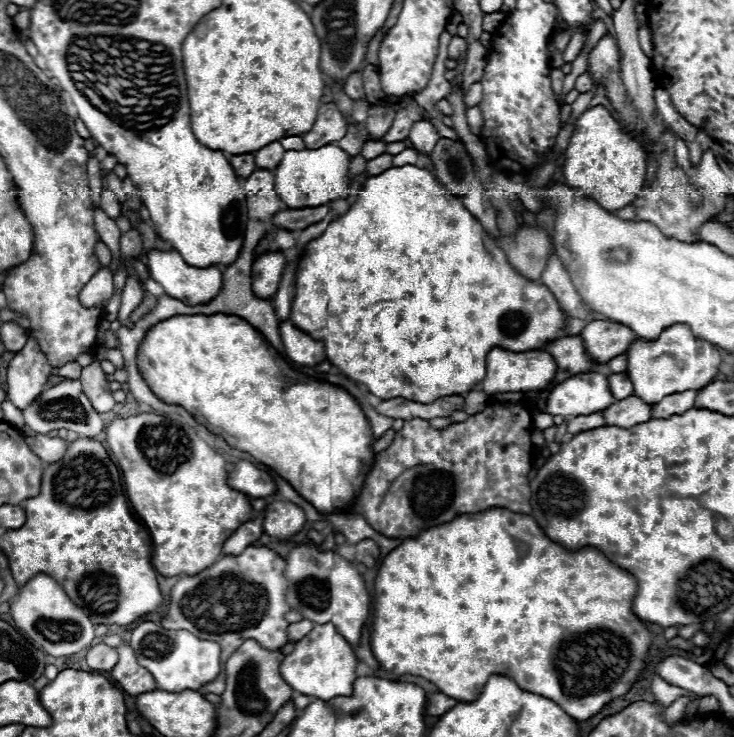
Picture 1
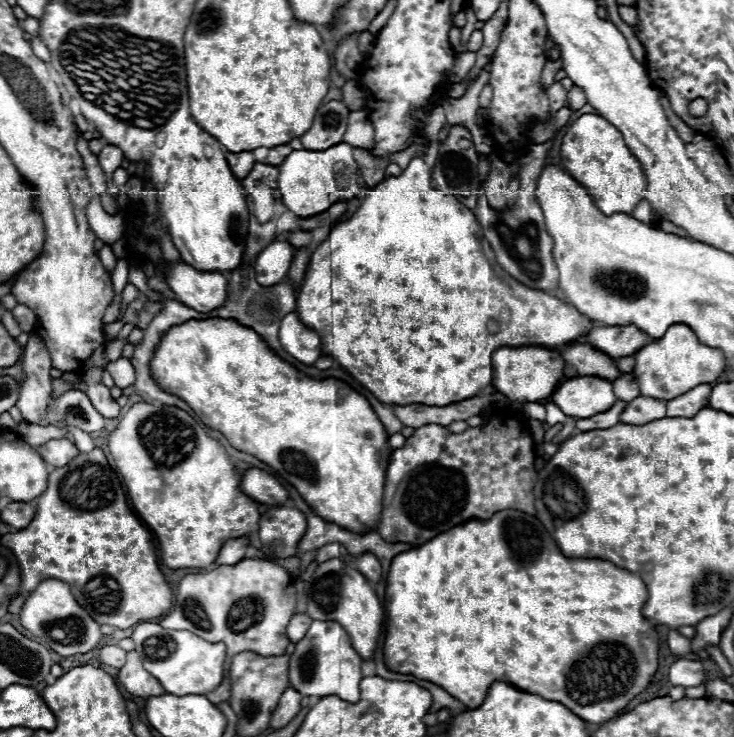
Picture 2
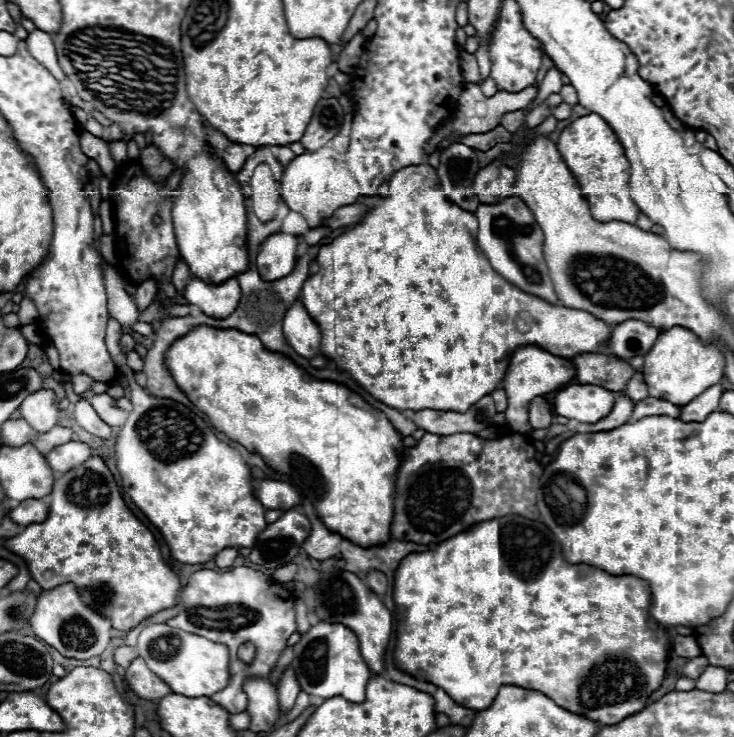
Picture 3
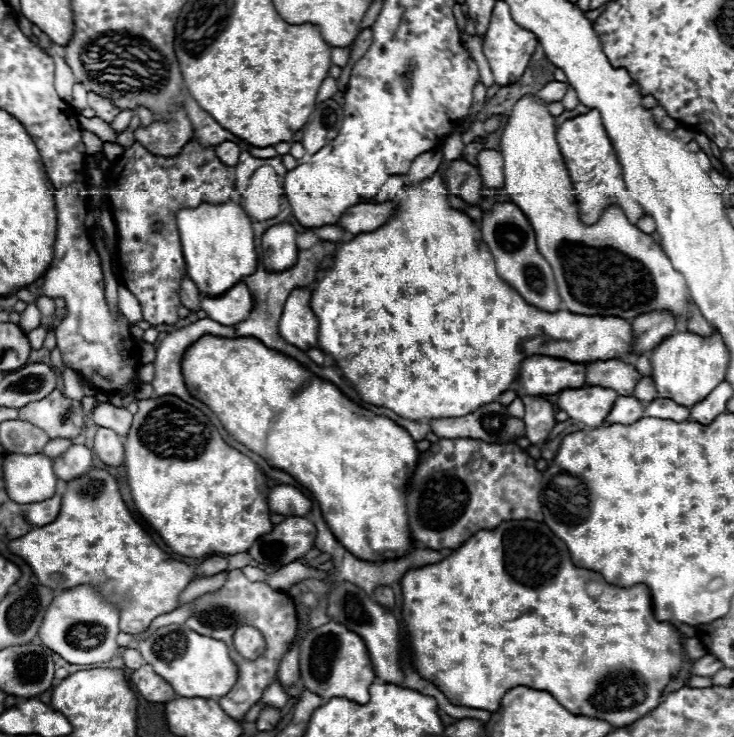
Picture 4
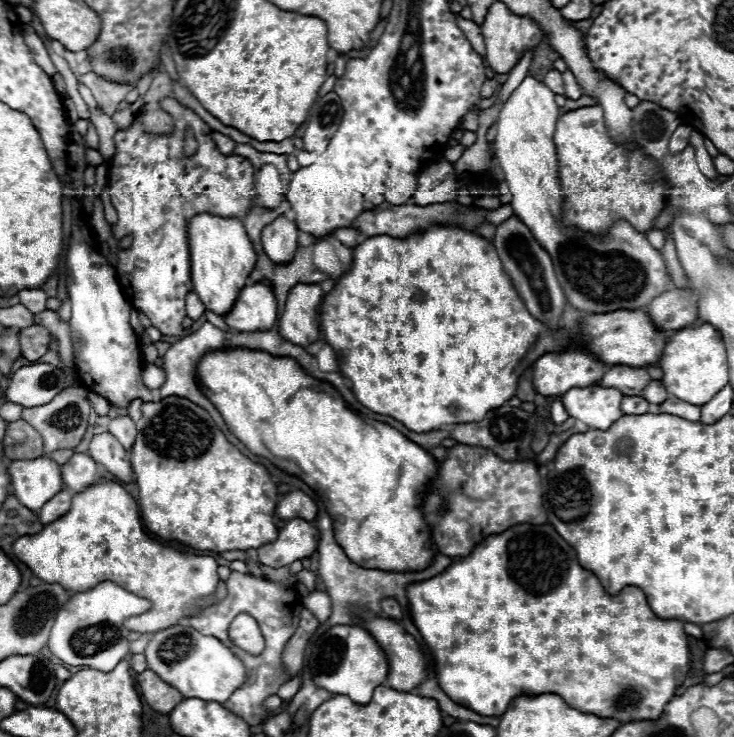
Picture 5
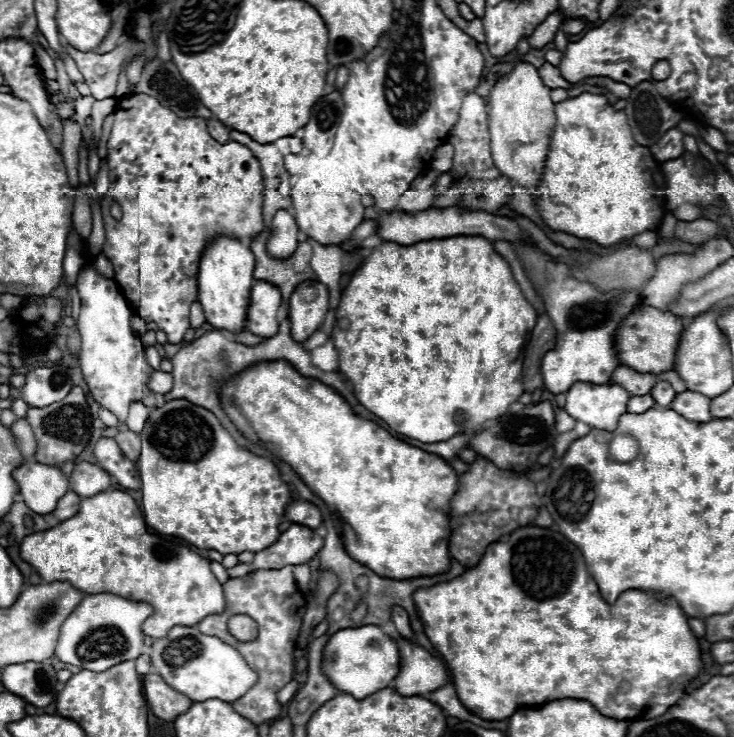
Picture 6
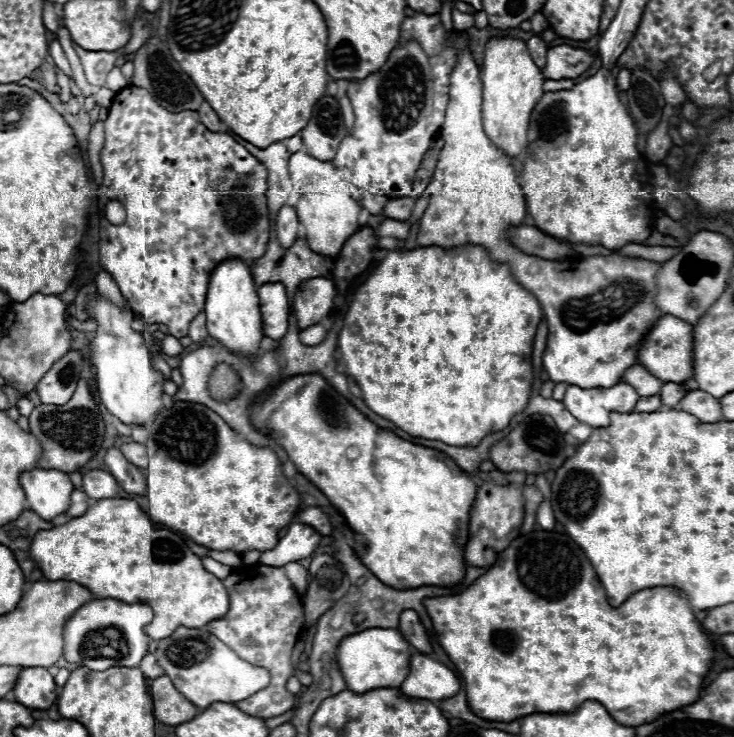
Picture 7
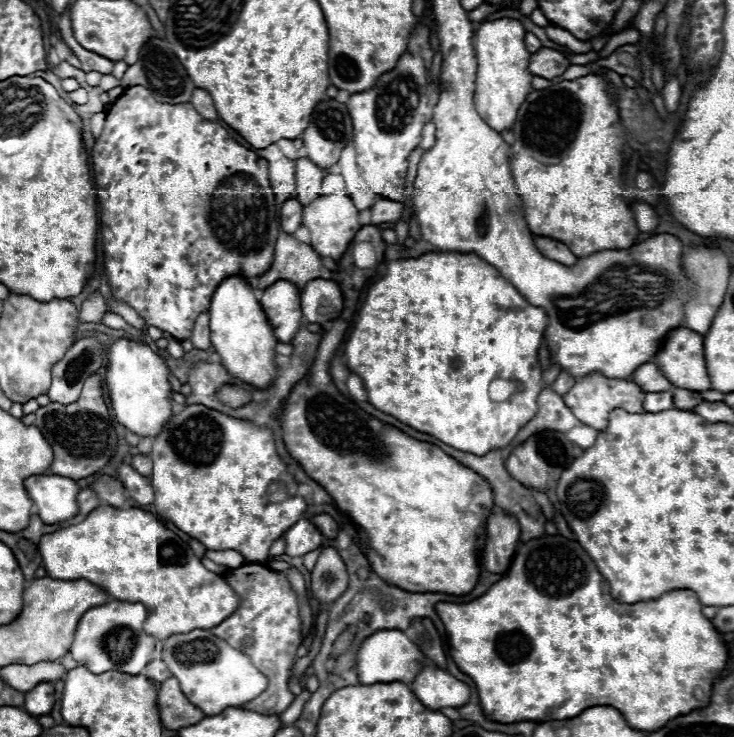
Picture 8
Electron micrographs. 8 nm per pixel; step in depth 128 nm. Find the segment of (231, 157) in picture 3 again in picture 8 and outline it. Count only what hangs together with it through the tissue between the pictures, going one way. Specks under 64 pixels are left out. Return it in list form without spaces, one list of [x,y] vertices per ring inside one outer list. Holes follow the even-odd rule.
[[[196,88],[190,102],[192,102],[192,106],[198,110],[198,114],[200,114],[204,120],[212,120],[212,122],[218,120],[218,114],[216,114],[216,110],[214,110],[212,98],[210,98],[210,94],[208,94],[206,90]]]

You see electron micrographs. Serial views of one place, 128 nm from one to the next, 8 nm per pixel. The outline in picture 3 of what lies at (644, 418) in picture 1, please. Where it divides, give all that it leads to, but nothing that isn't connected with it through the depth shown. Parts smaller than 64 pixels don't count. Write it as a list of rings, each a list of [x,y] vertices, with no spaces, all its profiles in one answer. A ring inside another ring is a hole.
[[[646,398],[640,400],[638,404],[634,404],[634,412],[630,416],[630,422],[636,422],[640,418],[646,416],[670,416],[670,418],[678,418],[680,416],[680,408],[668,400],[662,398]]]

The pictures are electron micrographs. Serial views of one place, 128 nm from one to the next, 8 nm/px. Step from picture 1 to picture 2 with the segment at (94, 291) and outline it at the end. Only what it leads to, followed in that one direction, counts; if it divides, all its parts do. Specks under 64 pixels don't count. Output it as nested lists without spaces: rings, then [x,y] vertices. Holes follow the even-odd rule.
[[[104,244],[102,246],[102,250],[99,250],[97,254],[102,262],[102,266],[106,268],[106,272],[108,272],[108,274],[112,274],[112,270],[114,270],[114,266],[116,266],[117,263],[117,258],[113,254],[113,251],[110,250],[110,246],[106,246],[106,244]]]

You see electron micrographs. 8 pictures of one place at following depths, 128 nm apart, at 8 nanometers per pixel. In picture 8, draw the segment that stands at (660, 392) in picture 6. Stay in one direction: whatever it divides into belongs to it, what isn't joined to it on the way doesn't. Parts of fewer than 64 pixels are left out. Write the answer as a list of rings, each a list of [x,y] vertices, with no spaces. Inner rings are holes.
[[[672,388],[672,392],[674,392],[674,408],[690,410],[702,402],[702,396],[698,392],[692,392],[686,388]]]

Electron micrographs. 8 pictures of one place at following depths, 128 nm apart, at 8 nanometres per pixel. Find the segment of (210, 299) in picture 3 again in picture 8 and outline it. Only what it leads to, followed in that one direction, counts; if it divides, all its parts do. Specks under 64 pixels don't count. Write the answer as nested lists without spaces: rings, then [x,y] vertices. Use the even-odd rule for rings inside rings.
[[[278,280],[268,286],[260,298],[260,306],[274,326],[274,336],[280,342],[290,342],[302,324],[300,292],[294,284]]]

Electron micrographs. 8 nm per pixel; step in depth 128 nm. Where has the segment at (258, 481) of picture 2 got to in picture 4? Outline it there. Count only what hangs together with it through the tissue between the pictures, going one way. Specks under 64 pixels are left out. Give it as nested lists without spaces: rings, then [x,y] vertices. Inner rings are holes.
[[[280,484],[270,488],[270,510],[284,516],[306,516],[312,502],[294,486]]]

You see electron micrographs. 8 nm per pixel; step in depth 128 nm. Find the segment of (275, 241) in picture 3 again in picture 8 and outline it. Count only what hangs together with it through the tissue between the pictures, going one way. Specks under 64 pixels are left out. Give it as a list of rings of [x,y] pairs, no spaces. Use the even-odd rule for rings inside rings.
[[[296,198],[286,200],[286,204],[282,204],[282,208],[280,208],[280,226],[282,226],[282,230],[286,234],[294,234],[300,224],[302,224],[302,204]]]

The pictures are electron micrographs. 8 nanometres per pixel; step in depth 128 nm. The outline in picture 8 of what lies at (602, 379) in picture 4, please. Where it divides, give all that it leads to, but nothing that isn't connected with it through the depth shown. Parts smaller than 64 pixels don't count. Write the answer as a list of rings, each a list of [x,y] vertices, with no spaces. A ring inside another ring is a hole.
[[[642,364],[632,372],[630,380],[634,380],[644,392],[666,392],[672,388],[656,364]]]

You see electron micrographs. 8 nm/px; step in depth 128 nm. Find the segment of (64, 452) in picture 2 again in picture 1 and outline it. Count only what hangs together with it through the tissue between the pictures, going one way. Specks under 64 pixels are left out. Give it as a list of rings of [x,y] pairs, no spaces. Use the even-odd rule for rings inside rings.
[[[38,434],[38,436],[28,436],[24,440],[26,440],[28,448],[46,464],[52,464],[54,460],[62,460],[62,456],[66,452],[66,446],[68,446],[68,442],[58,438],[58,436]]]

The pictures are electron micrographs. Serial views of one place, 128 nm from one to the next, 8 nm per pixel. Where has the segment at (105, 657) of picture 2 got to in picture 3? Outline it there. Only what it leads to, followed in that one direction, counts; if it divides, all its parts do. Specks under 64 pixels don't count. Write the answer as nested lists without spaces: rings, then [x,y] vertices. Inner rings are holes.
[[[118,646],[118,648],[114,648],[114,654],[112,654],[114,662],[116,662],[118,666],[122,666],[122,668],[128,668],[130,662],[132,662],[136,656],[138,656],[136,650],[130,648],[130,646]]]

